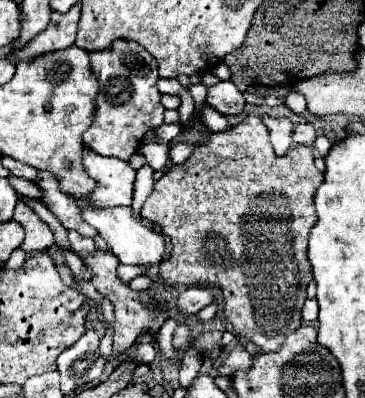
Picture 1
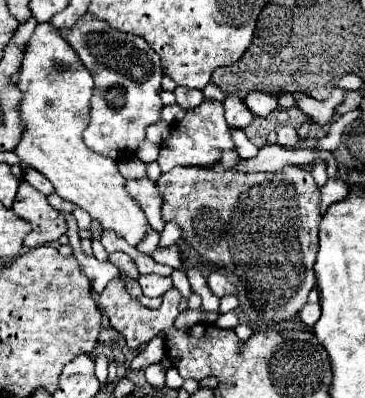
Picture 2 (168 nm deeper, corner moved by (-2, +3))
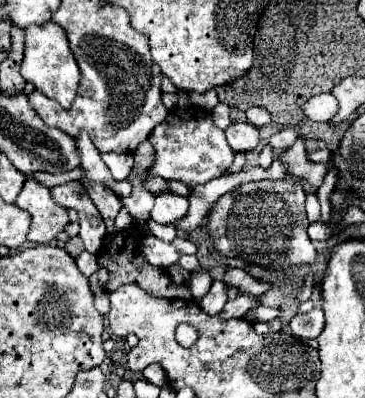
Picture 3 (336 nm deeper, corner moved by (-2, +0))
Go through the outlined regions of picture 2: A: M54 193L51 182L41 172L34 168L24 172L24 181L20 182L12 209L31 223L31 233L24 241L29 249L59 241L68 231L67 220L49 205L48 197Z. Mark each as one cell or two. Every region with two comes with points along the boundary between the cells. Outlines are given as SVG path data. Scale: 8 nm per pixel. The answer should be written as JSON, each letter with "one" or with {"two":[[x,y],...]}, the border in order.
{"A":{"two":[[24,181],[36,188],[48,196]]}}

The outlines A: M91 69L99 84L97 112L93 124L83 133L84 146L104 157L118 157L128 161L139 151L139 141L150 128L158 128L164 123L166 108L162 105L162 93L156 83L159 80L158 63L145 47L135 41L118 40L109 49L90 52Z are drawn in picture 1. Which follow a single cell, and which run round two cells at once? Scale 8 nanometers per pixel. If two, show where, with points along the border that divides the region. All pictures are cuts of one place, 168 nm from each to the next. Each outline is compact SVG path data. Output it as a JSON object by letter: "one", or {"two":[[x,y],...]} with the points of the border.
{"A":"one"}

